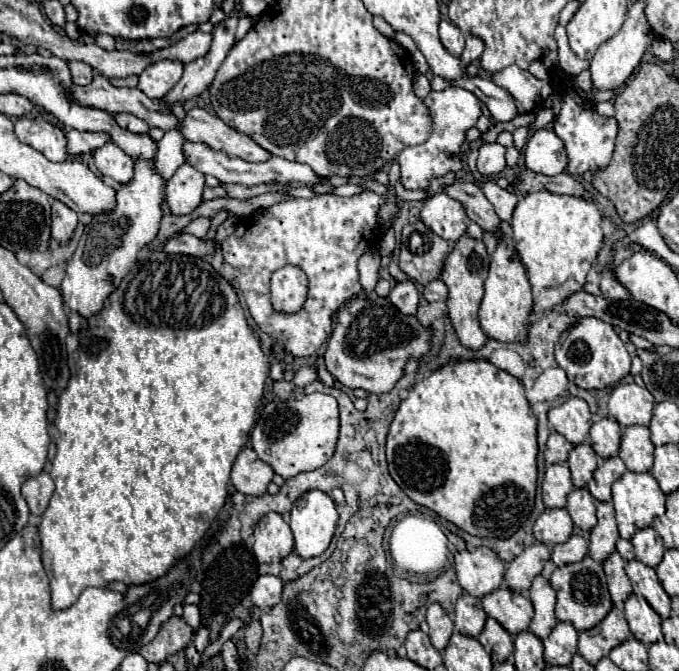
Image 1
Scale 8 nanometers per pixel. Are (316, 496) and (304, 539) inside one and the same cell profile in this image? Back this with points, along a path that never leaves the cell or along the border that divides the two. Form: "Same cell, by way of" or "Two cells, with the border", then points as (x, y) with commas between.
Same cell, by way of (303, 537)

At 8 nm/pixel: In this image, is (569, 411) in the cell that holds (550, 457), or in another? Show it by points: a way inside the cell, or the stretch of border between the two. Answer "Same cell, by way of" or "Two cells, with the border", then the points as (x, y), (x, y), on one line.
Two cells, with the border (551, 429), (563, 435), (563, 437), (565, 437), (565, 439), (567, 439), (567, 441), (569, 441), (569, 443), (571, 443), (571, 445), (574, 446)

